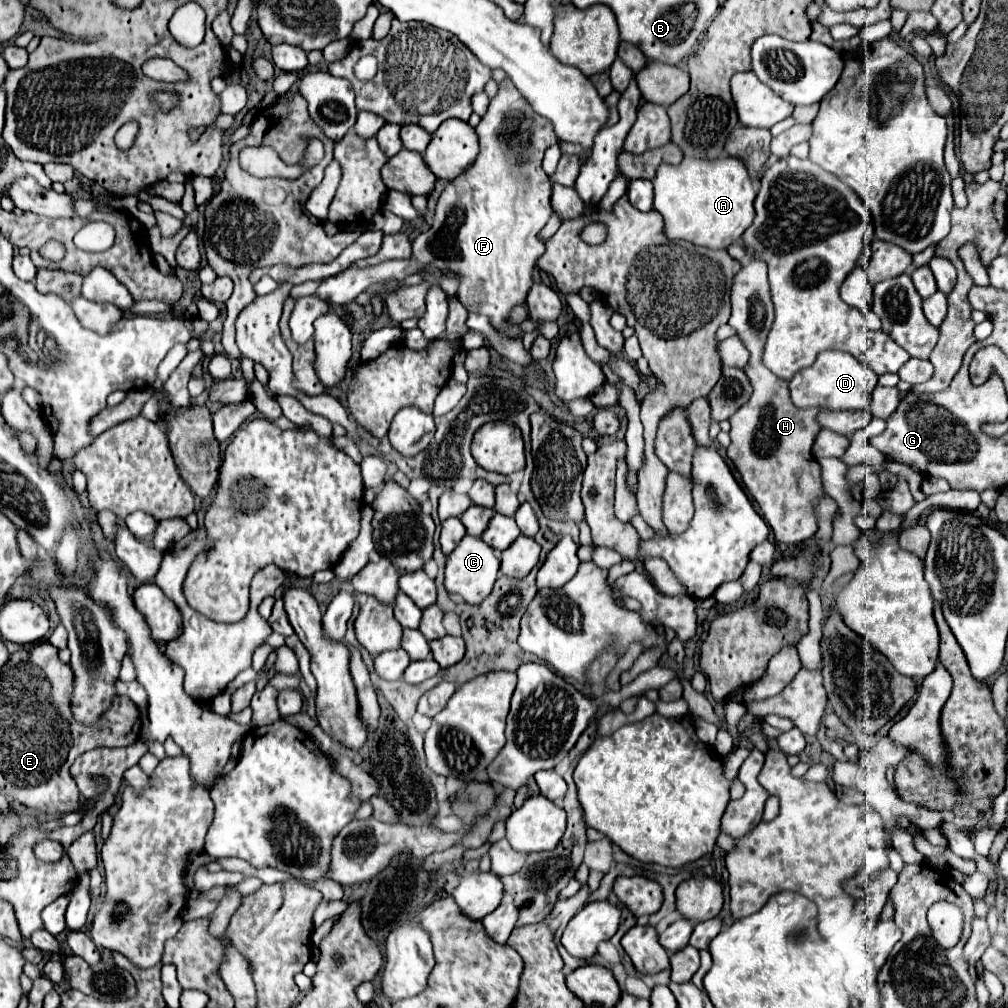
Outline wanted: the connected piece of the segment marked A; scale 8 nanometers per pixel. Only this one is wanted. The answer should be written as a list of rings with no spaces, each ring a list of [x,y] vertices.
[[[686,157],[680,165],[662,163],[653,183],[653,208],[664,217],[666,233],[708,249],[726,249],[740,241],[754,217],[752,179],[744,163],[736,157],[696,159]]]

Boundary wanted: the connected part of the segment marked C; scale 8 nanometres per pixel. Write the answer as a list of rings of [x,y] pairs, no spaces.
[[[466,535],[460,541],[460,545],[448,555],[444,585],[446,585],[448,593],[460,595],[470,605],[478,605],[492,591],[492,585],[494,585],[494,581],[498,577],[498,567],[500,567],[500,557],[496,555],[496,551],[490,545],[486,545],[482,541],[482,537]]]

